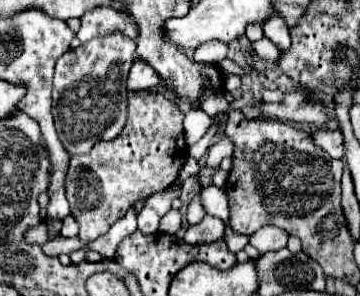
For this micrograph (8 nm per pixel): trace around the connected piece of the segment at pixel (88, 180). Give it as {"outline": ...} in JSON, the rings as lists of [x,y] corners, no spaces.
{"outline":[[[136,94],[128,98],[128,122],[114,140],[98,142],[88,154],[72,156],[66,174],[66,198],[72,216],[80,224],[78,238],[92,242],[106,234],[128,206],[148,194],[172,186],[188,160],[182,128],[182,110],[162,94]]]}

